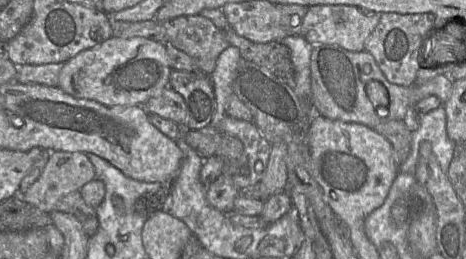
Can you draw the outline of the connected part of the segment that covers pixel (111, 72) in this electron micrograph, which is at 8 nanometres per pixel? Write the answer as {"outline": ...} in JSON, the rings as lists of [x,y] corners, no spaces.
{"outline":[[[111,36],[66,61],[57,86],[75,98],[95,100],[108,107],[144,106],[152,96],[169,86],[172,70],[165,42]]]}

